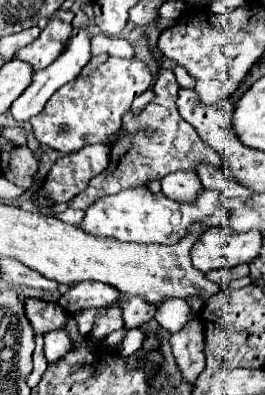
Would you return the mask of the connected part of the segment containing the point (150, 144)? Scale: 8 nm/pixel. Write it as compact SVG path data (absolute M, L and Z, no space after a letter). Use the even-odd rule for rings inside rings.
M159 70L159 76L153 84L155 98L149 102L149 106L139 114L133 116L127 112L123 116L123 136L111 146L111 160L109 166L91 180L89 188L83 190L79 196L75 196L69 206L71 208L87 208L87 204L93 204L99 196L111 194L111 192L121 192L123 188L135 188L135 186L145 186L151 180L161 180L169 172L175 170L195 170L195 164L207 162L215 164L215 168L223 168L223 160L195 136L195 128L191 128L177 112L175 100L179 92L179 84L175 80L175 74L171 70Z

